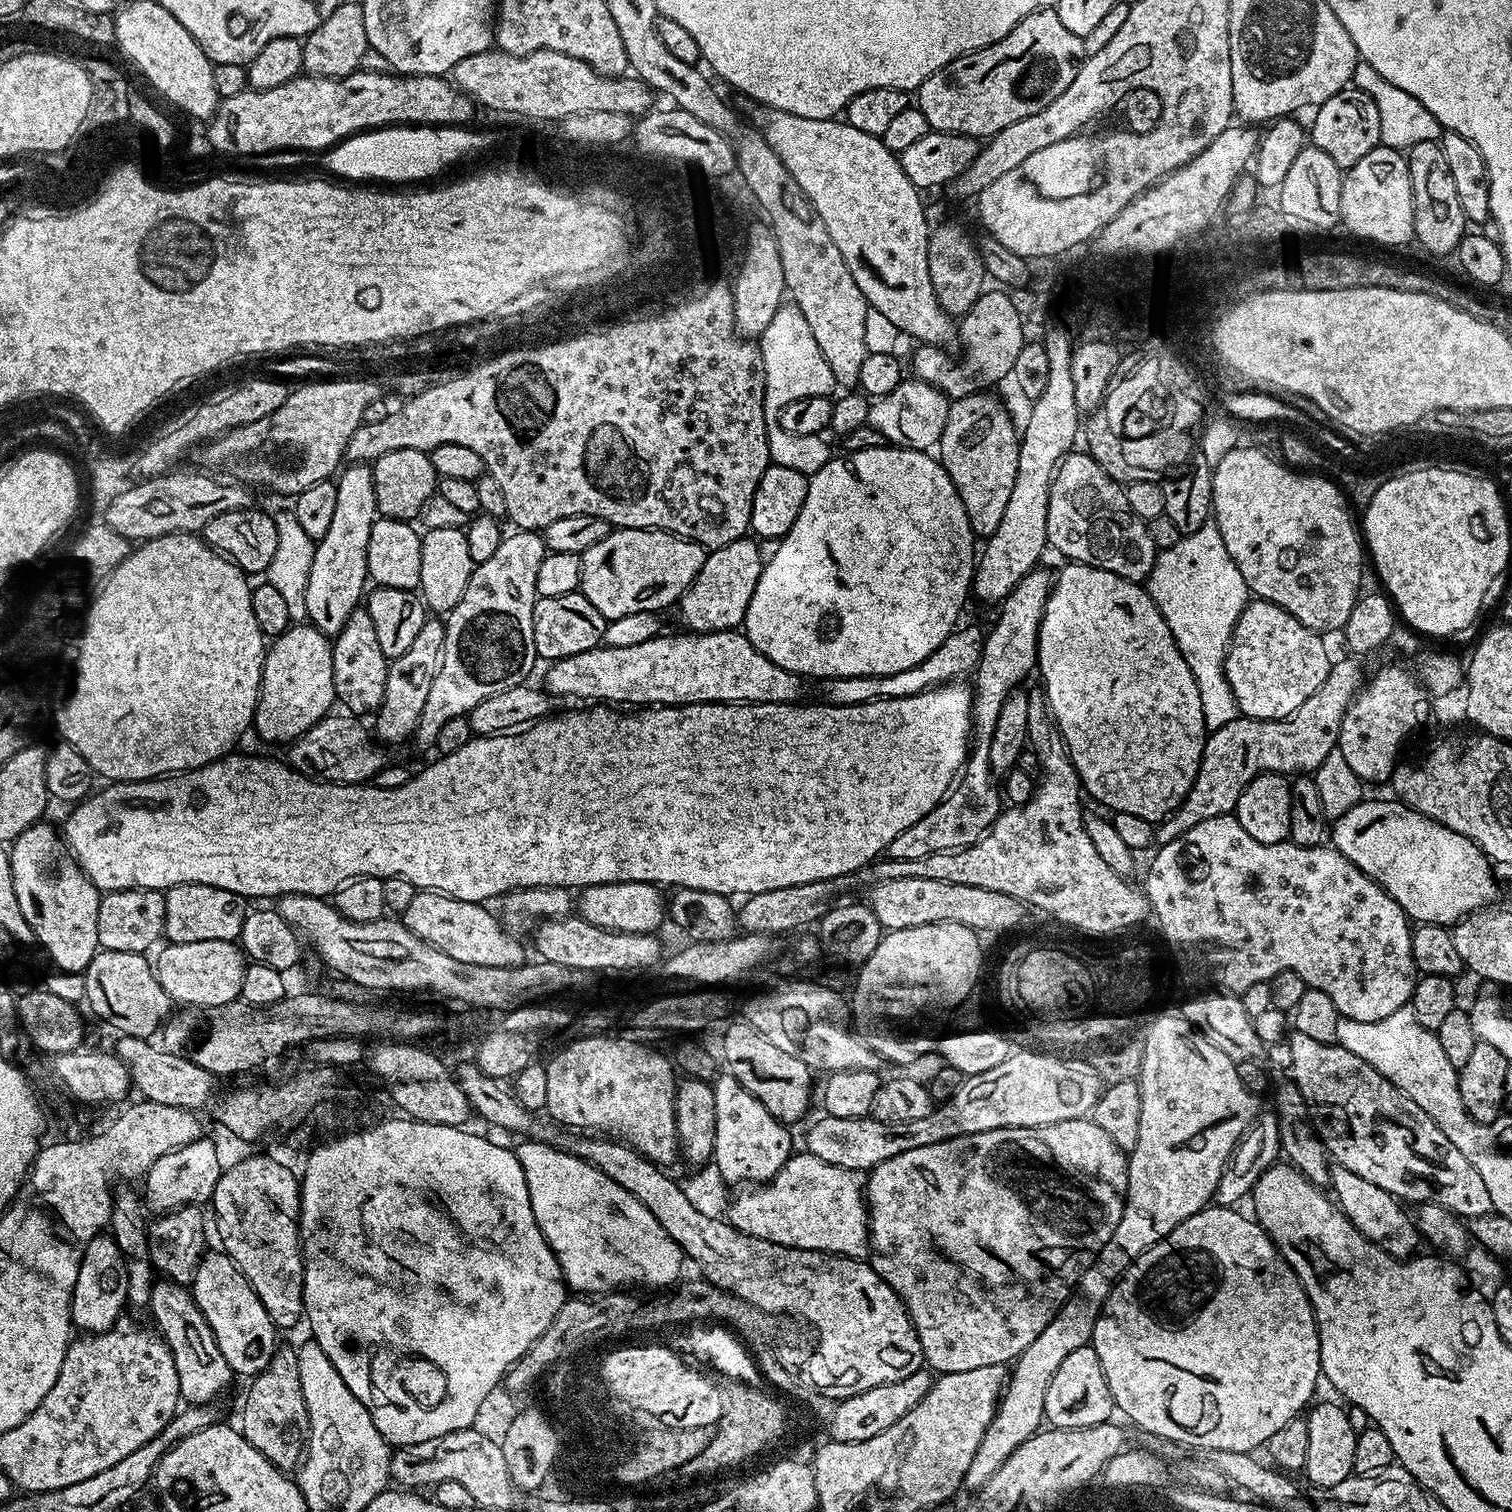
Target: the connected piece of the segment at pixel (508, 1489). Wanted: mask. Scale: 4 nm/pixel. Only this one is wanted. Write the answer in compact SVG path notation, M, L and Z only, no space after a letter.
M472 1429L397 1447L392 1452L390 1478L406 1490L424 1490L426 1486L432 1488L446 1481L459 1482L473 1495L477 1507L481 1509L510 1510L518 1497L501 1446Z

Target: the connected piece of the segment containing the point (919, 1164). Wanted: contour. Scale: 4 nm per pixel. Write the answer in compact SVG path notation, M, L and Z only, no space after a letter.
M1091 1118L1054 1122L1037 1128L999 1128L966 1134L898 1154L869 1171L866 1176L866 1203L870 1209L870 1263L906 1306L918 1334L918 1342L922 1342L924 1364L936 1374L975 1370L978 1366L1011 1365L1016 1357L1023 1354L1026 1346L1030 1346L1030 1342L1050 1326L1050 1318L1058 1314L1068 1295L1075 1290L1080 1275L1090 1262L1094 1262L1102 1246L1106 1246L1110 1234L1118 1230L1127 1189L1128 1156L1116 1145L1114 1138L1105 1134Z

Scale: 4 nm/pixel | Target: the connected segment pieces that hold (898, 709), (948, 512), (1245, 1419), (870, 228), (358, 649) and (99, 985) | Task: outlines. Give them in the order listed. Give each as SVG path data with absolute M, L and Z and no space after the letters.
M953 682L953 683L950 683L950 684L940 684L940 685L939 685L939 686L937 686L937 688L927 688L927 690L925 690L925 692L919 692L919 693L918 693L918 694L914 694L914 695L913 695L913 696L907 696L907 697L906 697L906 698L890 698L890 699L889 699L889 700L875 700L875 701L874 701L874 702L870 702L870 703L869 703L869 704L830 704L830 703L827 703L827 702L819 702L819 703L820 703L820 704L804 704L804 703L805 703L805 702L797 702L797 703L795 703L795 704L682 704L682 705L679 705L679 706L648 706L648 707L645 707L645 708L644 708L644 709L643 709L643 710L632 710L632 711L629 711L629 712L632 712L632 713L630 713L630 714L629 714L629 716L623 716L623 714L622 714L622 713L620 713L620 712L623 712L623 711L620 711L620 710L617 710L617 709L616 709L616 708L615 708L615 707L612 707L612 706L592 706L592 707L589 707L589 708L592 708L592 709L590 709L590 710L589 710L589 712L568 712L568 713L566 713L566 714L565 714L565 716L556 716L556 715L557 715L557 714L552 714L552 715L549 715L549 716L548 716L548 717L547 717L547 718L541 718L541 719L539 719L539 720L537 720L537 721L535 721L535 723L533 723L533 724L532 724L532 725L531 725L531 726L528 726L528 727L525 727L525 728L524 728L524 729L523 729L523 730L520 730L520 731L517 731L517 732L516 732L516 733L515 733L515 734L497 734L497 735L495 735L495 736L476 736L476 737L475 737L475 738L473 738L473 739L472 739L472 740L471 740L471 741L470 741L470 742L466 742L466 746L462 746L462 750L454 750L454 754L446 754L446 755L445 755L445 756L440 756L440 757L439 757L439 758L436 758L436 761L434 761L434 762L433 762L433 764L428 764L428 765L426 765L426 766L425 766L425 768L424 768L424 769L422 769L422 770L421 770L421 772L420 772L420 773L418 773L418 774L417 774L417 776L416 776L416 773L415 773L415 775L413 775L413 776L412 776L412 777L411 777L411 778L410 778L410 779L409 779L409 780L408 780L408 781L406 781L406 783L404 783L404 784L403 784L403 785L402 785L402 786L398 786L398 787L397 787L397 788L378 788L378 787L375 787L375 786L369 786L369 785L368 785L368 784L367 784L367 783L362 783L362 784L329 784L329 783L327 783L327 782L321 782L321 781L318 781L318 780L309 780L309 779L308 779L308 777L307 777L307 776L304 776L304 775L302 775L302 773L301 773L301 772L296 772L296 771L294 771L294 769L292 769L292 768L291 768L291 767L290 767L290 766L289 766L289 765L288 765L288 764L287 764L287 763L285 763L285 761L284 761L284 760L283 760L283 759L280 759L280 760L281 760L281 761L280 761L280 760L267 760L267 758L266 758L266 757L264 757L264 756L236 756L236 755L237 755L237 754L229 754L229 755L227 755L227 756L221 756L221 757L220 757L220 759L218 759L218 760L215 760L215 762L213 762L213 763L212 763L212 764L207 764L207 765L206 765L206 766L202 766L202 767L201 767L201 768L194 768L194 769L192 769L192 771L191 771L191 772L185 772L185 773L183 773L183 774L169 774L169 775L167 775L167 776L165 776L165 777L163 777L163 778L157 778L157 779L154 779L154 780L133 780L133 781L131 781L131 782L112 782L112 783L109 783L109 784L108 784L108 785L107 785L107 786L104 786L104 787L108 787L108 788L104 788L104 789L102 789L102 790L101 790L101 792L99 792L99 790L96 790L96 791L93 791L93 792L92 792L92 793L91 793L91 795L89 795L89 796L88 796L88 797L87 797L87 798L85 798L85 799L83 799L83 800L81 800L81 801L79 801L79 803L77 803L77 804L76 804L76 805L75 805L75 807L73 807L73 808L72 808L72 809L71 809L71 811L69 811L69 812L72 812L72 811L73 811L73 812L72 812L72 813L70 813L70 814L69 814L69 816L68 816L68 821L66 821L66 822L65 822L65 824L64 824L64 828L63 828L63 827L62 827L62 839L63 839L63 841L64 841L64 843L65 843L65 844L67 844L67 846L68 846L68 850L69 850L69 852L71 852L71 853L72 853L72 855L73 855L73 856L75 856L75 858L76 858L76 862L77 862L77 864L79 864L79 865L80 865L80 869L82 869L82 870L83 870L83 871L84 871L84 873L86 873L86 874L87 874L87 875L88 875L88 877L89 877L89 878L90 878L90 882L94 882L94 886L95 886L95 887L96 887L96 888L99 888L99 889L100 889L100 891L101 891L101 893L106 893L106 892L117 892L117 891L118 891L118 890L126 890L126 889L127 889L127 888L154 888L154 889L157 889L157 890L167 890L167 889L169 889L169 888L173 888L173 886L175 886L175 884L205 884L205 885L206 885L206 886L218 886L218 887L219 887L219 888L221 888L221 889L222 889L222 890L230 890L230 891L231 891L231 892L233 892L233 893L234 893L234 894L238 894L238 895L239 895L239 896L243 896L243 897L245 897L245 898L251 898L251 896L272 896L272 897L271 897L271 898L279 898L279 897L281 897L281 896L283 896L283 895L285 895L285 894L295 894L295 895L297 895L297 896L318 896L318 897L321 897L321 898L328 898L328 897L331 897L331 895L332 895L332 893L333 893L333 892L335 892L335 891L336 891L336 889L337 889L337 888L339 888L339 887L340 887L340 885L341 885L341 884L347 884L347 883L348 883L348 881L349 881L349 880L354 880L354 879L356 879L356 877L358 877L358 876L378 876L378 877L381 877L381 878L387 878L387 877L390 877L390 876L401 876L401 877L402 877L402 878L406 878L406 879L407 879L407 880L409 880L409 881L410 881L410 883L411 883L411 884L413 884L413 886L415 886L415 887L416 887L416 889L417 889L417 890L431 890L431 891L434 891L434 892L442 892L442 893L444 893L444 895L445 895L445 896L453 896L453 897L454 897L454 898L458 898L458 899L459 899L459 900L465 900L465 901L466 901L466 902L474 902L474 903L475 903L475 904L479 904L479 903L481 903L481 902L488 902L488 899L490 899L490 898L491 898L491 896L496 896L496 897L495 897L495 898L500 898L500 897L503 897L503 895L504 895L504 893L505 893L505 892L510 892L510 891L513 891L513 890L515 890L515 889L517 889L517 888L566 888L566 889L569 889L569 890L579 890L579 889L582 889L582 888L589 888L589 887L590 887L590 886L594 886L594 885L595 885L595 884L621 884L621 883L622 883L622 882L630 882L630 881L631 881L631 880L633 880L633 881L634 881L634 882L642 882L642 883L643 883L643 884L654 884L654 885L657 885L657 886L665 886L665 885L664 885L664 884L672 884L672 885L671 885L671 886L675 886L675 887L676 887L676 888L693 888L693 889L694 889L694 890L702 890L702 891L703 891L703 892L713 892L713 893L714 893L714 894L722 894L722 895L723 895L723 896L726 896L726 897L729 897L729 898L737 898L737 897L736 897L736 896L740 896L740 897L739 897L739 898L747 898L747 897L750 897L750 896L753 896L753 895L754 895L754 894L766 894L766 890L782 890L782 889L783 889L783 888L789 888L789 887L790 887L790 886L802 886L802 885L803 885L803 884L805 884L805 883L806 883L806 882L818 882L818 881L819 881L819 880L833 880L833 879L834 879L834 878L838 878L838 877L839 877L839 876L841 876L841 875L842 875L842 874L850 874L850 873L851 873L851 872L857 872L857 870L859 870L859 868L861 868L861 867L862 867L862 866L866 866L866 865L867 865L867 864L870 864L870 863L872 863L872 861L873 861L873 860L875 860L875 859L877 859L877 857L879 857L879 856L880 856L880 855L881 855L881 853L883 853L883 852L884 852L884 851L885 851L885 849L887 849L887 847L888 847L888 844L889 844L889 843L890 843L890 842L894 842L894 838L898 838L898 834L902 834L902 830L906 830L906 829L907 829L907 828L909 828L909 827L910 827L910 826L914 826L914 822L918 822L918 821L919 821L919 820L921 820L921 818L922 818L922 817L923 817L923 816L925 816L925 815L926 815L926 814L930 814L930 810L934 810L934 806L938 806L938 805L939 805L939 804L940 804L940 802L941 802L941 800L943 800L943 799L944 799L944 797L945 797L945 796L947 796L947 795L948 795L948 793L949 793L949 791L950 791L950 789L951 789L951 788L952 788L952 787L953 787L953 784L954 784L954 781L955 781L955 780L956 780L956 779L957 779L957 776L958 776L958 773L959 773L959 772L960 772L960 771L961 771L961 769L963 769L963 767L964 767L964 762L965 762L965 760L967 760L967 758L968 758L968 754L969 754L969 751L970 751L970 737L971 737L971 736L972 736L972 735L973 735L973 732L974 732L974 729L973 729L973 726L972 726L972 688L971 688L971 687L969 687L969 685L967 685L967 686L966 686L966 685L964 685L964 682Z
M883 446L840 454L837 460L836 457L829 458L826 466L822 466L822 470L810 477L806 502L802 502L802 510L798 510L794 526L790 526L788 533L781 536L780 540L778 554L768 558L760 572L754 598L750 598L750 606L746 606L742 631L759 652L766 654L766 658L770 658L788 672L796 672L801 678L885 676L898 674L898 670L910 670L910 666L926 662L926 658L930 658L930 654L934 654L934 650L938 650L938 646L946 642L948 635L956 631L961 623L960 611L963 610L964 603L970 600L972 573L976 570L978 559L977 537L970 526L966 506L954 482L948 477L947 470L935 455L919 448Z
M1219 1206L1203 1208L1198 1214L1186 1218L1186 1222L1182 1222L1150 1250L1143 1252L1117 1280L1108 1301L1104 1303L1104 1309L1100 1311L1100 1317L1094 1326L1091 1345L1098 1354L1098 1362L1102 1362L1113 1405L1119 1411L1121 1408L1137 1424L1140 1432L1172 1439L1192 1450L1209 1448L1252 1454L1257 1451L1255 1448L1263 1449L1267 1445L1270 1434L1282 1430L1286 1422L1297 1419L1313 1403L1312 1395L1316 1392L1316 1383L1321 1383L1322 1380L1320 1335L1316 1329L1316 1315L1312 1313L1312 1304L1308 1301L1294 1270L1286 1263L1271 1238L1265 1234L1263 1226L1256 1223L1251 1215L1243 1216L1236 1211L1240 1210Z
M767 106L753 107L751 123L766 138L770 150L782 158L782 166L794 174L794 182L802 186L808 201L818 210L818 218L826 222L838 254L846 262L858 290L897 328L908 336L913 336L920 344L948 346L958 336L958 328L953 317L944 311L930 278L928 265L928 237L930 223L924 217L924 204L920 201L921 189L915 188L906 178L897 153L891 152L879 136L862 134L854 130L840 118L819 120L818 118L798 118L798 114L786 114Z
M357 606L346 618L346 626L332 640L332 665L334 666L334 690L337 701L345 704L349 713L364 718L364 715L375 714L380 709L386 694L386 674L390 661L386 654L382 654L382 645L378 642L378 634L374 630L374 621L370 618L367 607Z
M103 950L97 951L95 958L90 962L90 966L82 974L84 977L84 1000L86 1004L92 1007L92 1012L96 1016L101 1016L106 1023L112 1028L117 1028L117 1033L125 1036L138 1036L141 1038L152 1038L152 1035L159 1033L165 1027L166 1021L173 1015L174 1001L166 994L166 990L162 990L162 986L158 982L153 965L150 963L149 957L142 952L119 952L118 950L110 950L105 952Z

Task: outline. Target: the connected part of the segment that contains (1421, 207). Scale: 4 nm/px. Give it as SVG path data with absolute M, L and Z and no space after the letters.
M1434 140L1418 142L1418 146L1407 149L1406 159L1412 183L1412 231L1415 243L1420 243L1426 251L1436 256L1455 253L1460 239L1466 235L1466 221L1462 214L1462 202L1458 202L1458 190L1450 174L1450 165L1442 155L1439 143Z

